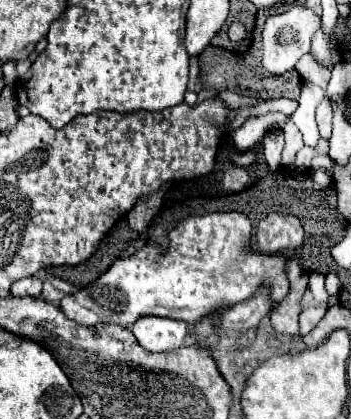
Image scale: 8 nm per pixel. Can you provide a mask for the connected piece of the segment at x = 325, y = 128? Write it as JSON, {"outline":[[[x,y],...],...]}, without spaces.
{"outline":[[[329,98],[321,101],[316,109],[316,122],[320,136],[329,141],[332,133],[332,107]]]}

